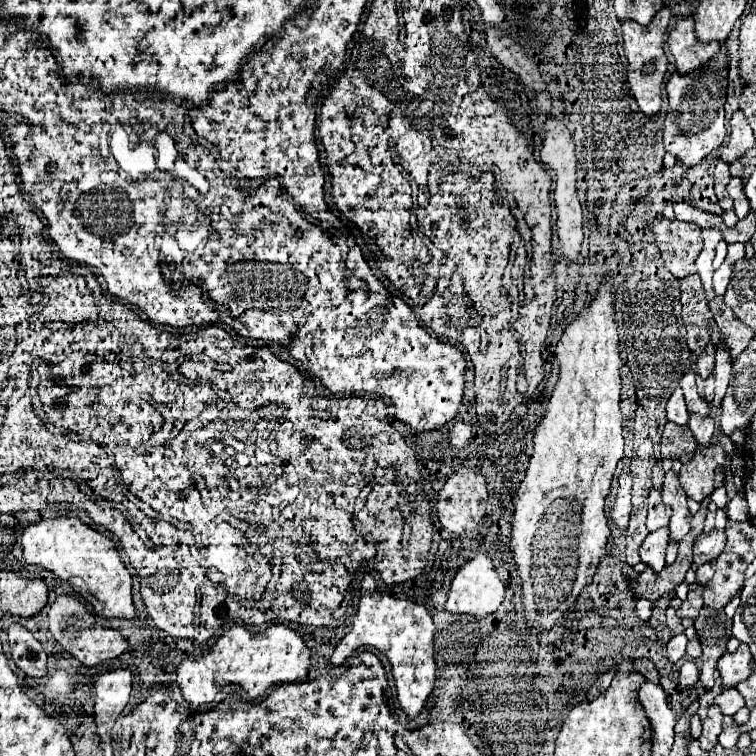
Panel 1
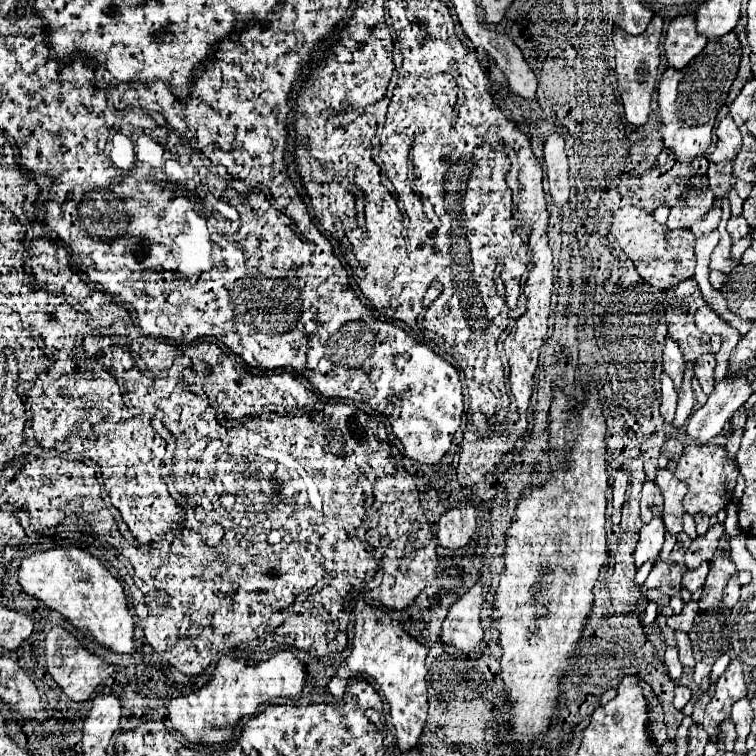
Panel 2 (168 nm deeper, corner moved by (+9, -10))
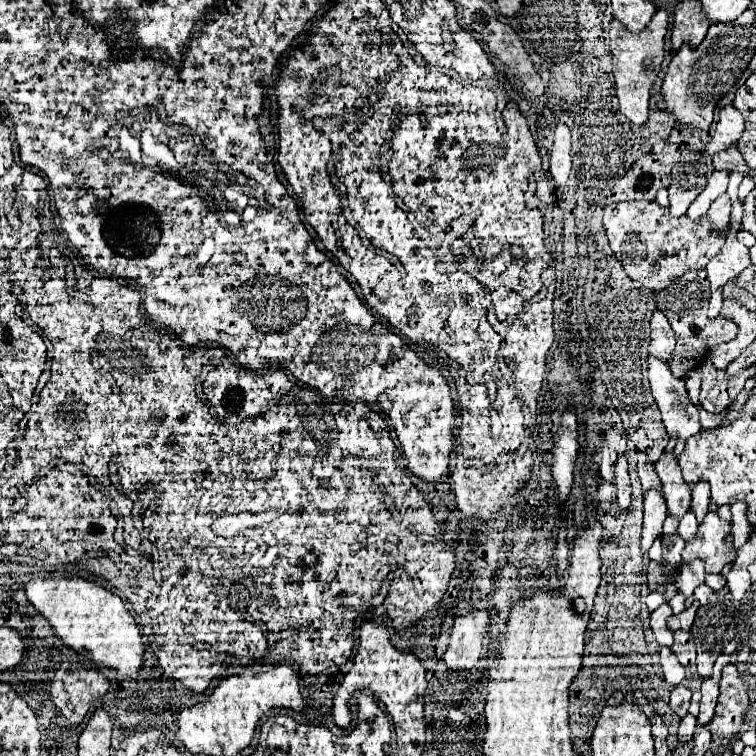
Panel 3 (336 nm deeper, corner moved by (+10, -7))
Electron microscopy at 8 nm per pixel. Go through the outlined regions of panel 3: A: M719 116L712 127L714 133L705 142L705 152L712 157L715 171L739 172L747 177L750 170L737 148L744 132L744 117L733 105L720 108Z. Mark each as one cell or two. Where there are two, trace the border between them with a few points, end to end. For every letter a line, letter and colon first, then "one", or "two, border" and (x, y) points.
A: two, border (736, 145), (734, 144), (712, 157)

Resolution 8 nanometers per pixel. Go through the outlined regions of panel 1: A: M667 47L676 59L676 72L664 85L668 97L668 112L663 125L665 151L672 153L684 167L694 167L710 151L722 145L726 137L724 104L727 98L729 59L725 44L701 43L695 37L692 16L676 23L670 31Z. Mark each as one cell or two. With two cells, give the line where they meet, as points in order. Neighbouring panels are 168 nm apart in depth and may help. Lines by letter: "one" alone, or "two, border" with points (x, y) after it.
A: two, border (721, 44), (719, 51), (712, 59), (686, 74), (676, 72)

